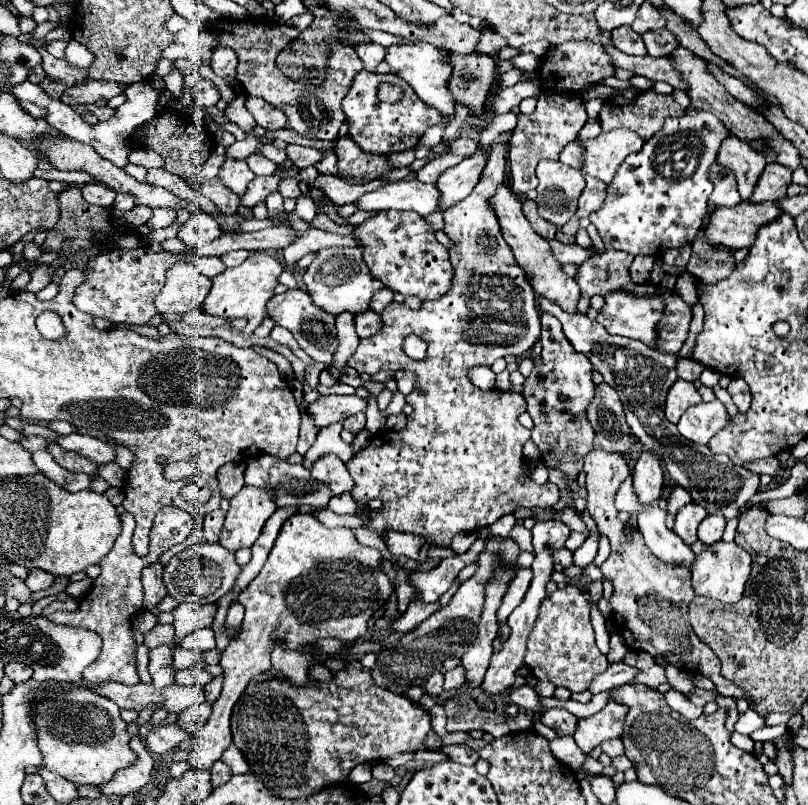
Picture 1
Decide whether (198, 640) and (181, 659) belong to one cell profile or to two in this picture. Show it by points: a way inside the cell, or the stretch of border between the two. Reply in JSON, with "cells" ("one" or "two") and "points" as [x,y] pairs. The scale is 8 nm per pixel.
{"cells":"two","points":[[178,645],[184,647],[185,649],[191,650],[196,654],[206,654],[206,652],[209,652],[211,649],[216,648]]}

